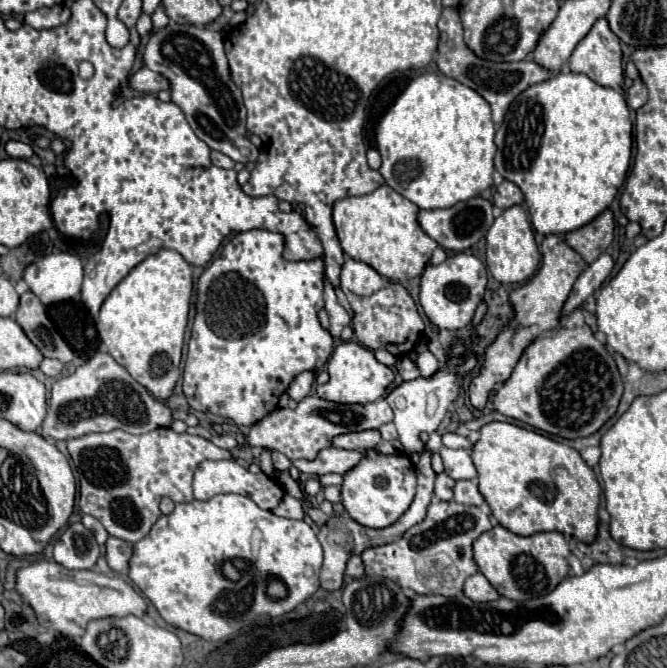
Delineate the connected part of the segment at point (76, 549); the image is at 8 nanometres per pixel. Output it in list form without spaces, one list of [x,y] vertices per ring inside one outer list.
[[[72,523],[54,545],[54,561],[66,569],[94,569],[98,557],[98,543],[82,523]]]

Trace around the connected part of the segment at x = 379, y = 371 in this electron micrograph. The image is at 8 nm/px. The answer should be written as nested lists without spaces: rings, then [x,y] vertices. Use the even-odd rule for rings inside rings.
[[[342,341],[328,359],[326,369],[330,373],[330,381],[326,385],[318,385],[316,393],[318,397],[334,403],[372,403],[384,397],[388,387],[394,383],[394,371],[388,365],[380,363],[374,357],[374,351],[354,341]]]

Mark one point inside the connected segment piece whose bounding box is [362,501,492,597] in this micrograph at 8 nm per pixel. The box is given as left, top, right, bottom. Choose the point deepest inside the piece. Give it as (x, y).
(435, 556)

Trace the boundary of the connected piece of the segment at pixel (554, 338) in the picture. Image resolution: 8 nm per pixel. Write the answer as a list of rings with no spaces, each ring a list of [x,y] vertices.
[[[588,325],[574,329],[558,329],[554,335],[538,337],[520,357],[510,379],[496,391],[494,409],[506,417],[518,419],[526,425],[532,425],[538,431],[544,431],[562,439],[578,439],[596,433],[618,409],[622,397],[624,381],[616,369],[612,353],[600,343]]]

